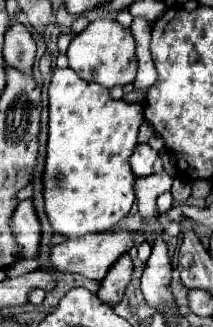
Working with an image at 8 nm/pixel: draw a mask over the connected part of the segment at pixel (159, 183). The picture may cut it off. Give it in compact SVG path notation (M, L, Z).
M163 168L159 174L155 176L147 176L147 178L137 178L135 180L135 196L137 196L137 204L139 204L139 212L143 216L143 222L149 228L157 228L159 222L157 218L157 206L155 200L159 194L163 194L165 190L171 190L173 184L173 174Z

